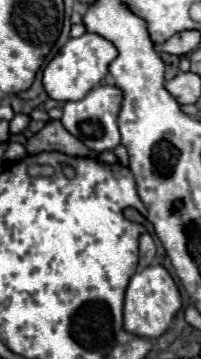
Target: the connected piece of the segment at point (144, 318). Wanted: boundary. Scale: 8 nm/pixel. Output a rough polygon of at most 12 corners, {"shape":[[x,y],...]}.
{"shape":[[162,265],[138,271],[124,297],[124,329],[156,339],[180,307]]}

